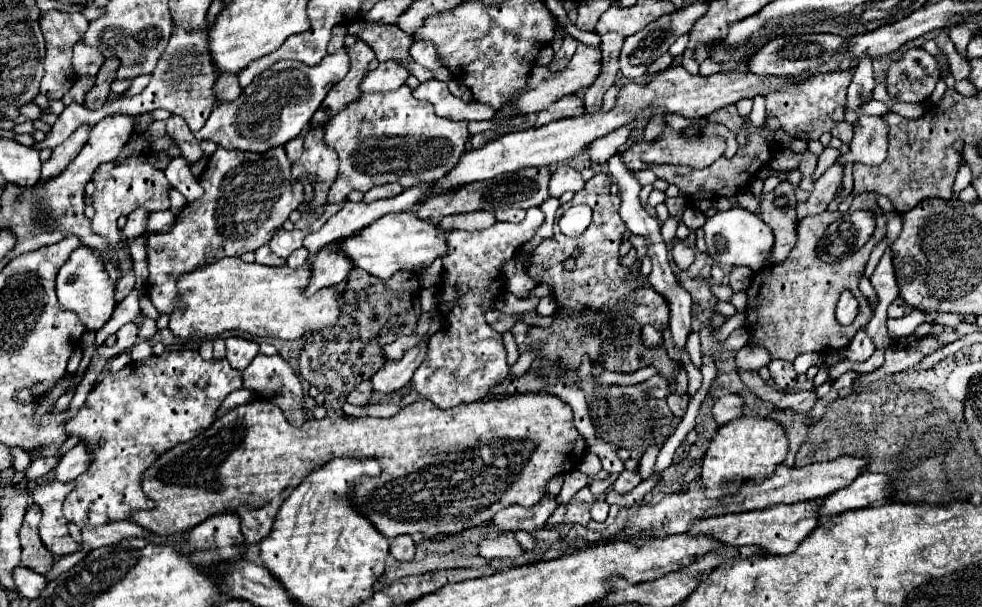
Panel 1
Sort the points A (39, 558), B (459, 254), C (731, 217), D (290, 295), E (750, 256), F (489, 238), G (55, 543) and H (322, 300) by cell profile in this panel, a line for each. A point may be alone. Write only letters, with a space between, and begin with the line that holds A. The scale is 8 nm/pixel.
A
B F
C E
D H
G

